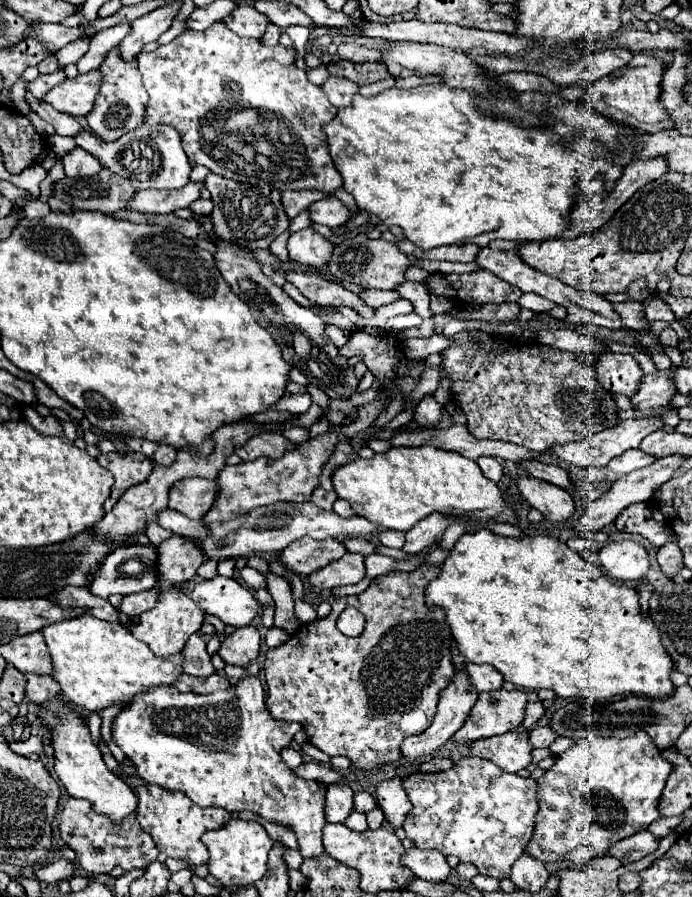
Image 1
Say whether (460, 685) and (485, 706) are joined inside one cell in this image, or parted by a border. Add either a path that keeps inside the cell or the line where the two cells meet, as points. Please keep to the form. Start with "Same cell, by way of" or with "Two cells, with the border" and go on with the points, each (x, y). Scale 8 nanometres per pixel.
Two cells, with the border (449, 741), (454, 736), (454, 733), (464, 725), (464, 721), (466, 721), (470, 714), (470, 709), (478, 700), (479, 692)

